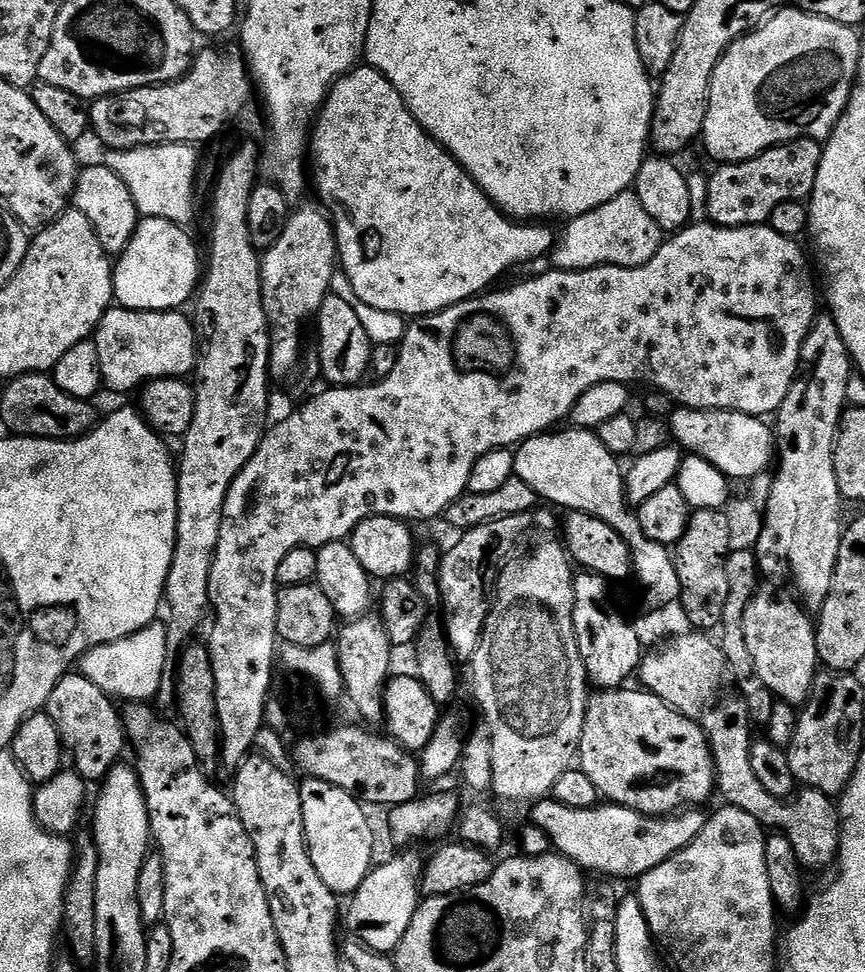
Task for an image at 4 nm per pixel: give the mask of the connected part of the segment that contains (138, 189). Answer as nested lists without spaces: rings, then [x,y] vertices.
[[[159,144],[145,148],[115,150],[107,153],[106,166],[126,182],[126,190],[130,190],[130,198],[134,198],[134,206],[141,217],[162,218],[169,222],[188,226],[196,216],[196,171],[200,168],[200,156],[190,144]]]

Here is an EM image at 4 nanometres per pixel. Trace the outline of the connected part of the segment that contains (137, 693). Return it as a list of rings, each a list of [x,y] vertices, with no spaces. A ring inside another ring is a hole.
[[[153,622],[118,642],[94,646],[85,656],[80,657],[78,661],[79,671],[90,674],[94,686],[98,686],[107,696],[111,696],[117,701],[151,701],[155,697],[161,675],[165,671],[165,631],[166,628],[163,623]]]

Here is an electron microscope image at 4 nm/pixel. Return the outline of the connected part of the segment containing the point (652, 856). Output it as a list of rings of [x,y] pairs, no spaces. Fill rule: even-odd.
[[[551,798],[536,801],[532,809],[534,810],[530,817],[531,823],[538,825],[544,831],[546,838],[550,838],[553,849],[559,855],[574,861],[579,868],[589,873],[601,872],[604,876],[617,876],[620,880],[633,879],[632,881],[654,870],[654,866],[662,866],[662,862],[678,854],[686,846],[690,846],[690,842],[698,838],[706,819],[705,813],[700,813],[700,810],[684,810],[679,814],[662,817],[643,816],[640,812],[611,802],[597,803],[595,808],[571,808],[562,806]]]

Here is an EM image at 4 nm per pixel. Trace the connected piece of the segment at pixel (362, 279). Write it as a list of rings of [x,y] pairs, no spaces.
[[[367,66],[352,68],[332,85],[326,96],[310,133],[310,180],[313,185],[316,183],[316,192],[321,200],[319,203],[330,213],[332,228],[336,232],[338,264],[354,286],[358,298],[375,310],[392,311],[405,318],[432,316],[435,312],[441,312],[458,302],[471,300],[472,297],[489,291],[495,285],[492,283],[503,272],[508,272],[519,264],[528,264],[539,256],[547,257],[558,239],[557,233],[552,233],[543,223],[517,222],[505,216],[493,204],[492,199],[472,181],[465,168],[412,117],[406,102],[402,102],[402,94],[394,90],[391,82],[378,70]]]

